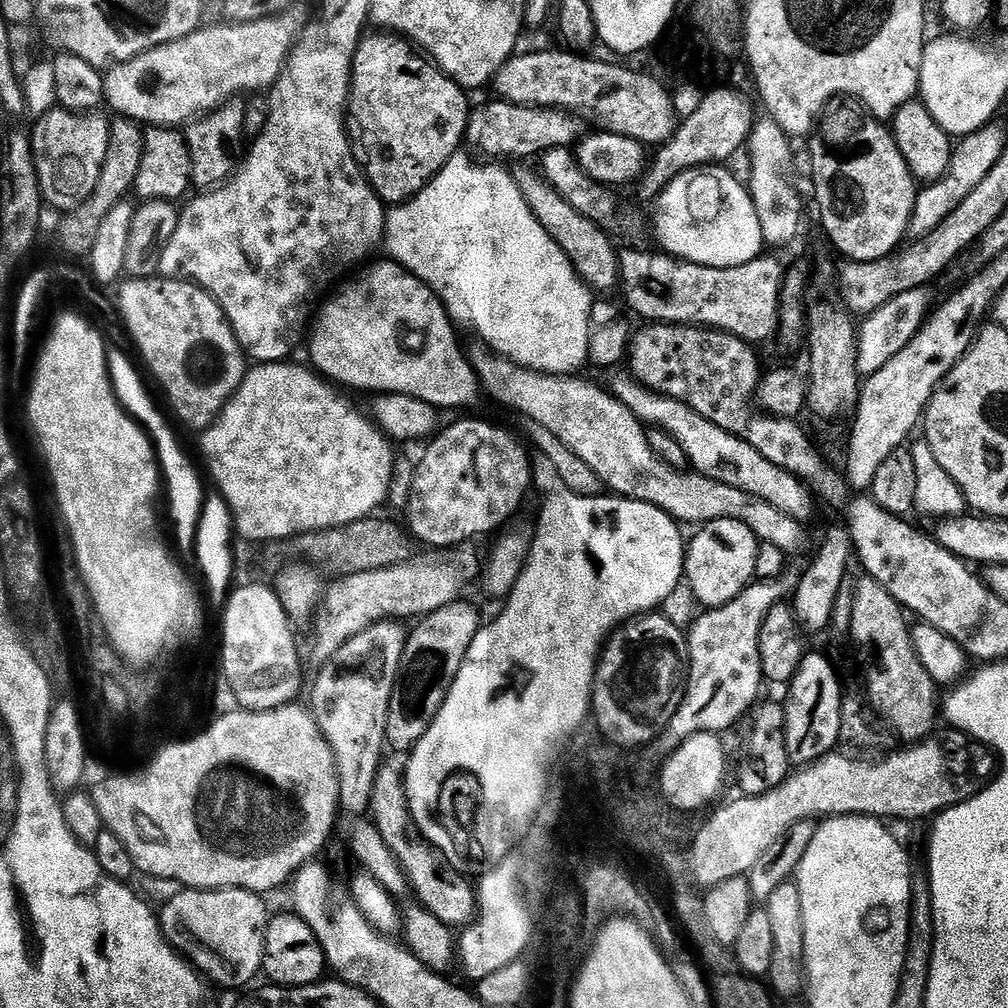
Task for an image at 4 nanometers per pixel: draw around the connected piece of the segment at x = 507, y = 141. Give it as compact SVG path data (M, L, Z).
M493 100L494 102L490 102L488 104L484 104L477 109L474 108L470 113L468 117L468 126L467 130L465 132L465 141L467 142L468 146L472 146L476 151L486 155L490 156L492 160L498 160L494 158L500 158L502 156L530 156L532 154L537 155L540 153L543 153L547 151L550 148L562 148L562 147L571 147L572 145L575 145L586 133L586 124L583 121L584 118L581 115L578 115L577 113L571 113L568 111L568 109L558 109L558 108L538 108L538 107L522 107L520 104L509 104L507 101L501 101L501 100Z

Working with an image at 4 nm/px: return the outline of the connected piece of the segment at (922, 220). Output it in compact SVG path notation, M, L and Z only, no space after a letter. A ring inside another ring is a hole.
M985 126L968 137L963 137L953 151L948 172L935 183L919 189L912 215L911 235L916 238L929 236L985 180L988 171L997 164L1005 150L1003 134L992 129L992 126Z

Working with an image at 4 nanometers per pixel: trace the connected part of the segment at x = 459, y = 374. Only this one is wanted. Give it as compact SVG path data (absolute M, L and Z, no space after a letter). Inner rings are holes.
M391 258L383 259L384 260L366 269L359 276L358 280L349 279L348 281L341 283L317 309L310 328L310 337L308 340L308 343L310 342L310 352L315 362L313 362L315 369L322 373L325 377L328 377L329 379L332 379L333 381L336 381L340 384L343 384L342 382L344 382L354 388L376 390L378 391L376 392L378 394L403 394L405 396L413 396L442 410L443 408L464 408L474 403L477 394L480 394L478 389L478 377L476 375L475 369L471 364L471 361L467 358L465 351L464 354L462 351L460 351L458 338L451 324L453 321L446 313L445 307L438 304L440 300L438 295L431 287L425 284L424 281L417 278L417 276L413 273L410 273L404 264Z

